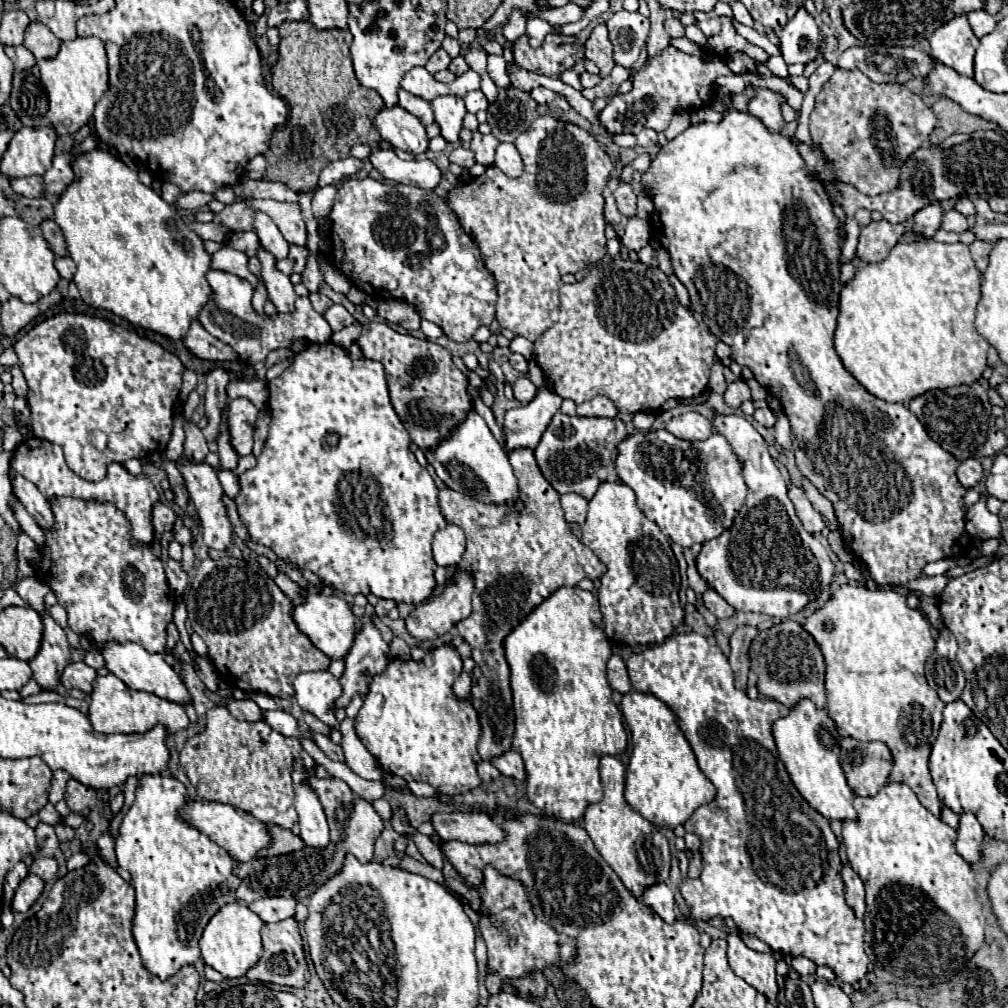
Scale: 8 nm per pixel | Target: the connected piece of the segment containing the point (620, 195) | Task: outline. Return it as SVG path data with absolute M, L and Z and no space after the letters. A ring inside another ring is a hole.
M620 183L620 187L614 191L616 203L618 203L618 211L626 217L634 217L636 215L636 195L632 191L632 187L628 183Z

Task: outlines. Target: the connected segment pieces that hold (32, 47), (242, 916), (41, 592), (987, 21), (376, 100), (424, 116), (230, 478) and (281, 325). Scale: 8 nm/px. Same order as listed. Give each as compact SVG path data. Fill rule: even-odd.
M30 23L24 35L24 47L34 53L36 59L50 59L60 49L60 39L42 23Z
M232 903L222 907L206 925L202 939L200 939L200 951L202 951L202 959L206 961L206 965L214 967L218 973L222 973L226 979L238 979L244 977L248 969L252 969L252 965L256 965L256 961L260 961L262 957L262 941L260 941L260 929L262 929L264 921L252 913L246 905L240 903Z
M36 576L26 577L22 581L14 581L12 589L28 603L30 608L38 613L46 609L44 597L50 588Z
M986 11L968 13L968 21L970 21L976 37L984 37L984 35L992 33L992 29L996 29L996 19L992 15L988 15Z
M286 21L278 27L278 31L280 31L280 47L278 47L280 59L272 67L272 87L290 105L290 119L284 125L288 139L272 141L270 145L270 151L266 155L268 165L266 165L264 179L282 181L292 191L300 193L300 191L318 189L318 175L324 169L324 165L328 165L330 161L348 157L350 147L358 143L378 143L380 141L380 135L374 127L374 121L370 121L368 113L372 111L372 117L374 117L374 113L384 107L384 101L376 91L364 89L364 85L360 85L360 81L356 79L354 69L352 69L352 59L348 53L348 47L352 43L352 35L348 29L316 31L312 23L308 21Z
M400 89L398 93L398 105L404 107L408 113L416 115L424 125L430 125L434 123L434 113L432 113L432 105L428 101L424 101L422 97L416 97L416 95L410 95L408 91Z
M218 471L218 479L220 479L220 485L222 485L224 493L226 493L230 499L236 499L236 495L240 493L238 475L232 473L232 471Z
M210 269L206 273L208 285L212 287L212 297L210 301L202 307L198 321L202 327L216 339L224 341L226 345L232 345L236 349L238 357L246 361L248 365L254 365L258 361L264 361L266 355L274 349L288 347L292 339L308 339L312 343L326 343L330 341L332 329L326 323L326 319L314 311L312 303L308 297L298 297L296 299L296 311L294 315L282 315L278 313L276 317L266 317L266 315L256 315L252 309L252 285L246 279L240 279L232 273L226 271L214 271Z

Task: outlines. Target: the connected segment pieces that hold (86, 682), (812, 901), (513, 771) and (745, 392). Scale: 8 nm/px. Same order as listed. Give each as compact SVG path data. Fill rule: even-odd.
M68 663L62 673L60 683L66 687L66 691L82 689L82 691L90 693L94 677L96 677L96 671L92 667L88 667L86 663Z
M678 633L678 635L670 635L664 643L660 645L654 645L638 655L632 655L628 661L626 661L626 667L628 667L628 675L630 675L630 681L632 681L632 687L640 693L652 693L656 695L658 699L662 699L670 709L674 709L678 713L678 721L680 721L680 729L684 731L690 747L694 749L694 755L698 759L698 767L700 771L714 783L716 787L716 797L714 801L698 807L690 819L684 823L684 829L686 831L692 831L700 837L702 845L700 845L700 853L702 853L702 873L698 879L684 879L682 887L680 887L680 893L682 897L686 899L686 905L690 907L690 913L696 917L696 919L710 919L710 917L732 917L734 923L738 925L740 931L744 933L750 933L750 935L756 935L758 939L762 939L764 943L768 943L774 951L780 951L780 953L786 953L786 955L792 955L792 957L808 957L812 959L816 965L826 965L830 967L836 977L844 983L858 983L860 979L866 977L866 971L868 971L868 955L864 953L864 923L852 913L852 907L846 903L844 899L844 881L840 877L840 869L842 869L842 863L840 863L840 857L838 857L838 841L836 841L836 835L832 833L830 825L828 825L828 819L824 815L820 815L816 809L812 809L808 805L808 801L798 793L798 789L794 787L794 783L790 781L784 765L780 763L778 759L778 751L776 751L776 745L774 745L774 737L772 737L772 723L780 717L786 717L788 715L788 707L784 707L782 703L778 701L772 701L772 699L750 699L744 691L736 689L734 687L734 673L730 669L730 663L728 663L728 657L720 651L718 645L710 645L706 641L706 637L698 635L698 633Z
M508 751L496 759L492 759L492 765L506 777L518 779L518 781L526 781L526 769L524 769L524 761L516 751Z
M738 379L738 381L734 381L734 383L728 385L728 389L724 393L724 399L726 399L726 403L730 407L740 407L742 401L750 399L750 387L746 385L746 381Z

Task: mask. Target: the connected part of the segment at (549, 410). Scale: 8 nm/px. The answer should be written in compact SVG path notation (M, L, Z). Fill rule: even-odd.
M544 387L528 405L510 409L504 417L504 449L534 449L560 403L562 397Z

